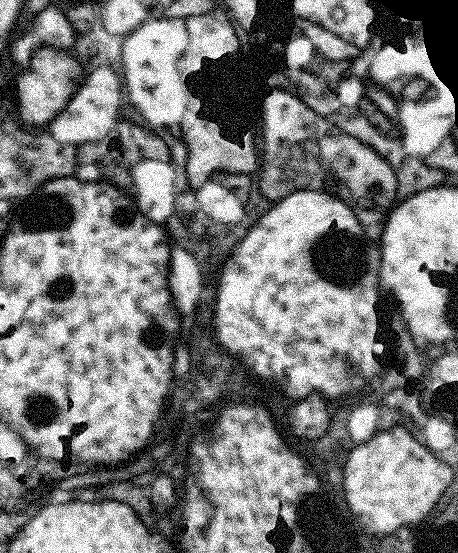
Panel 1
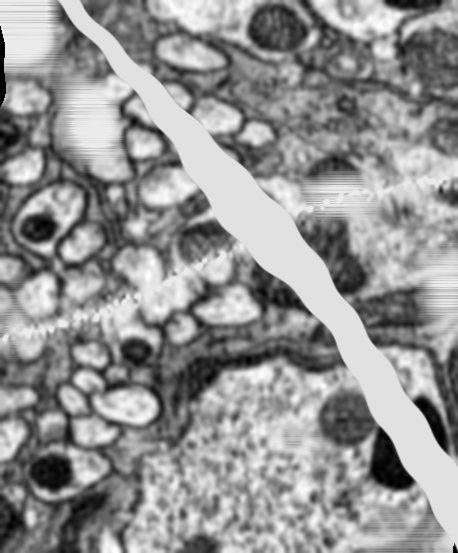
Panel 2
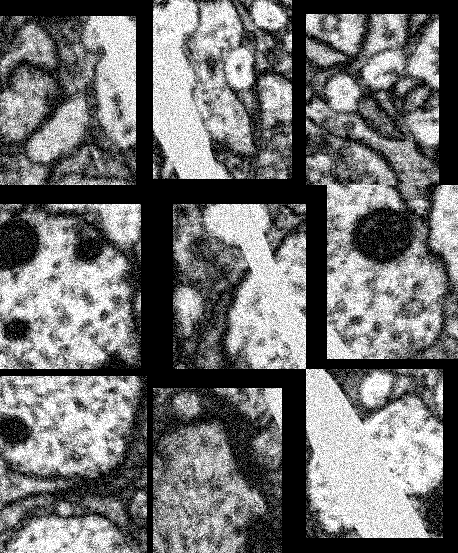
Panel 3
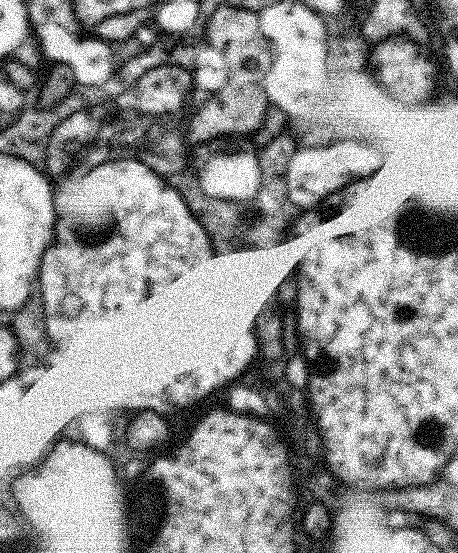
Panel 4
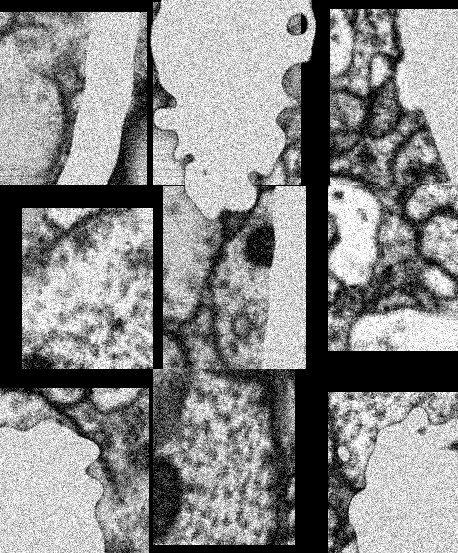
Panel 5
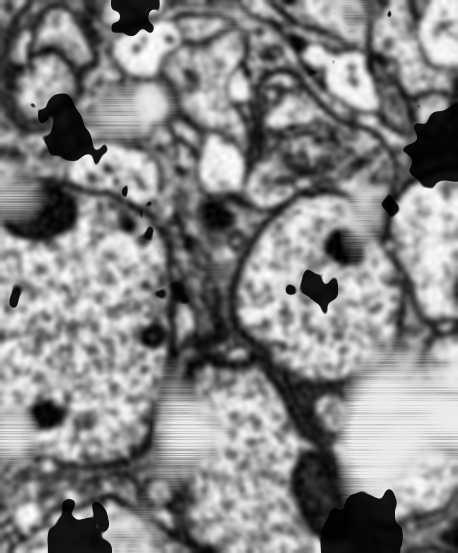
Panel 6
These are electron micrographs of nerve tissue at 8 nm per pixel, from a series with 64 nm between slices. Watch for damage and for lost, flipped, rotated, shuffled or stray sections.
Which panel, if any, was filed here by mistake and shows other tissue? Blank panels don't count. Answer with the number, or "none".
2

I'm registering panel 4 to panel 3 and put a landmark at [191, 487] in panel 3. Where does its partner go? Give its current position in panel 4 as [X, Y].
[237, 478]

